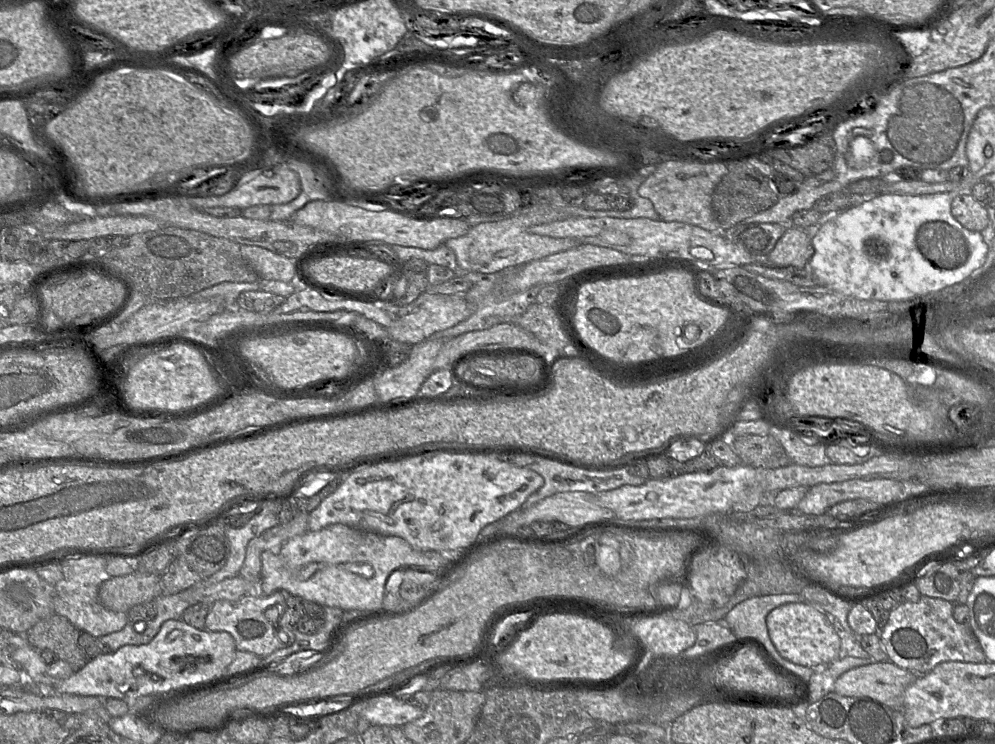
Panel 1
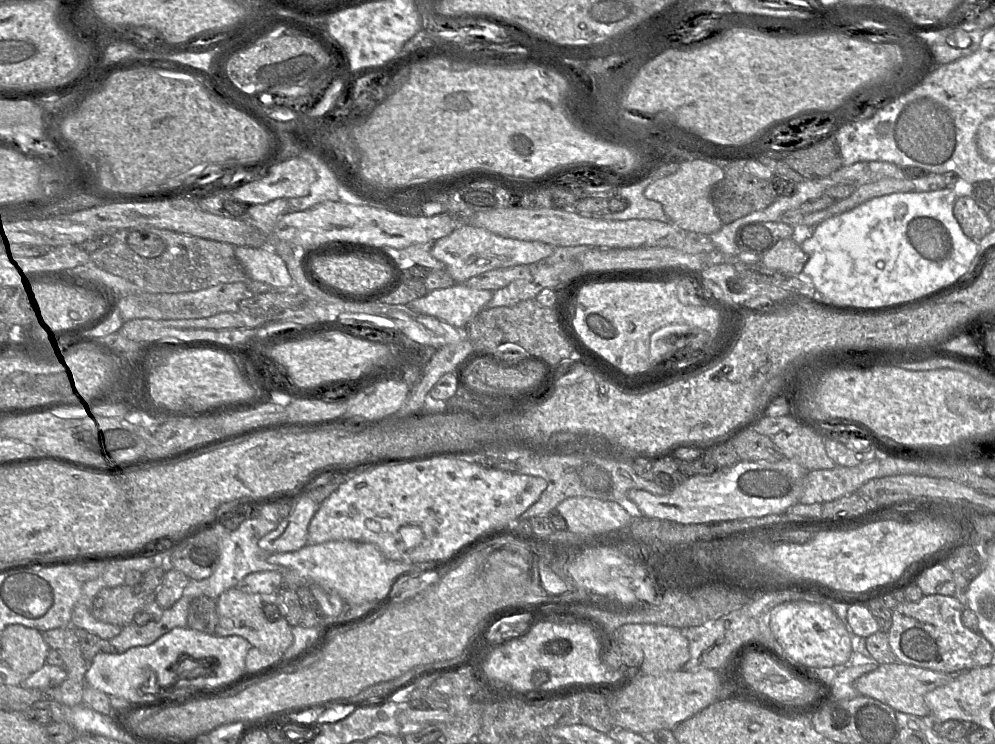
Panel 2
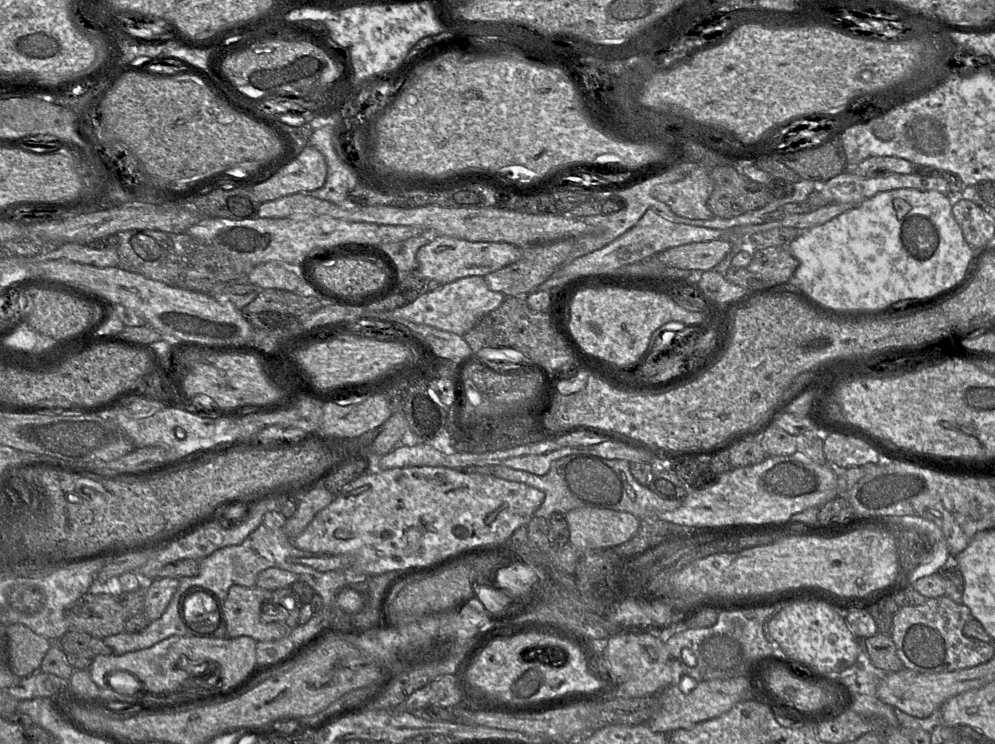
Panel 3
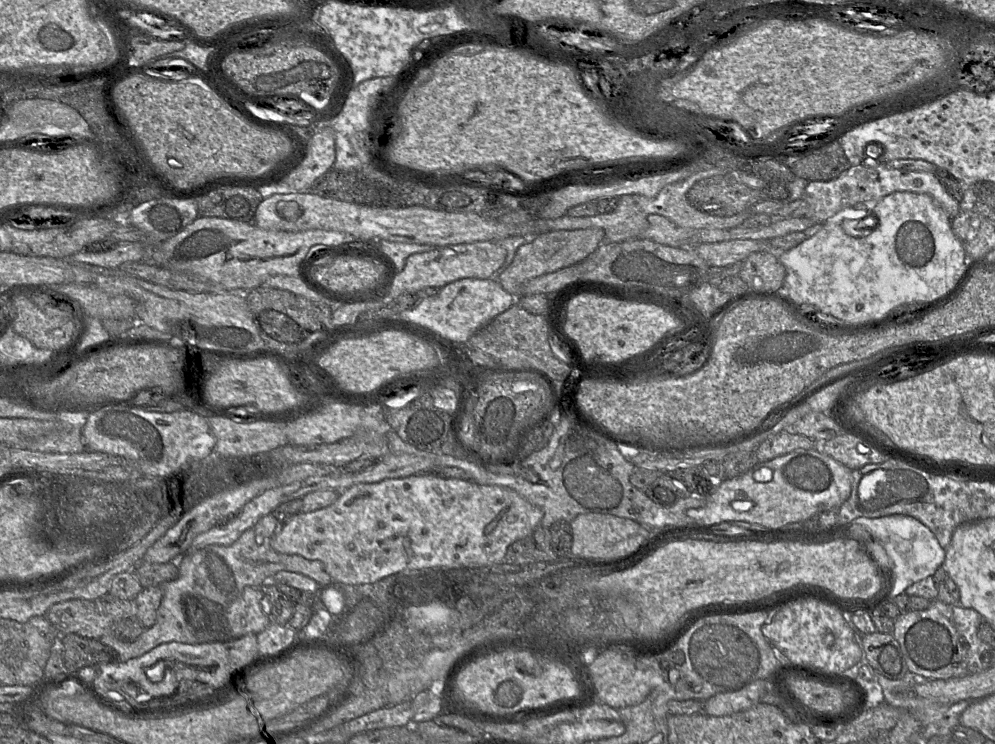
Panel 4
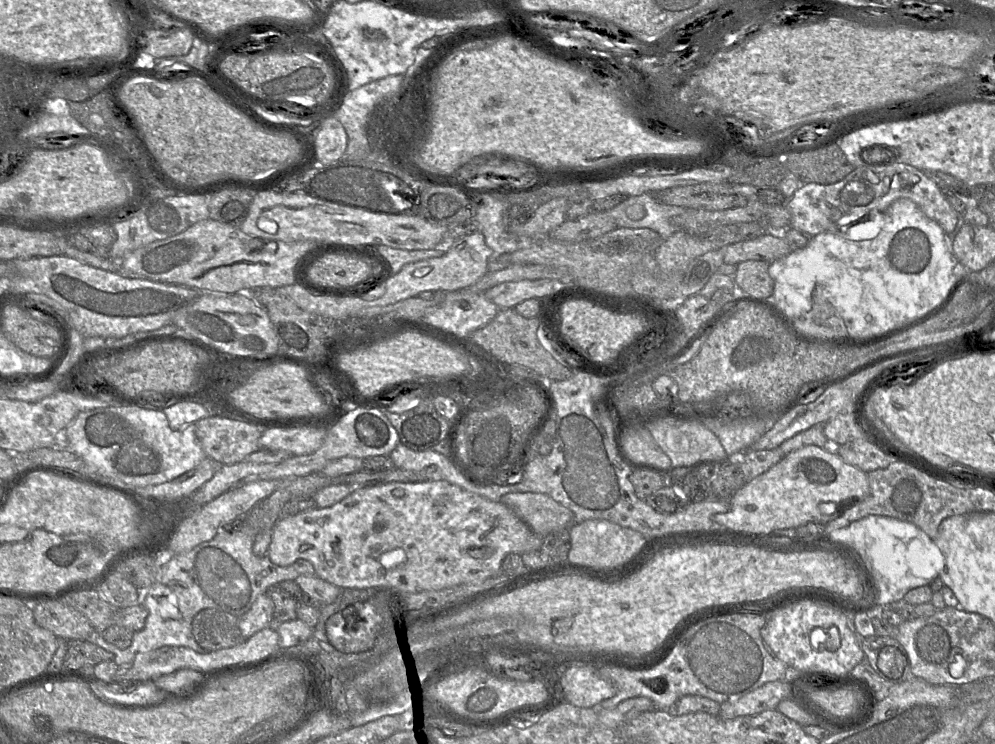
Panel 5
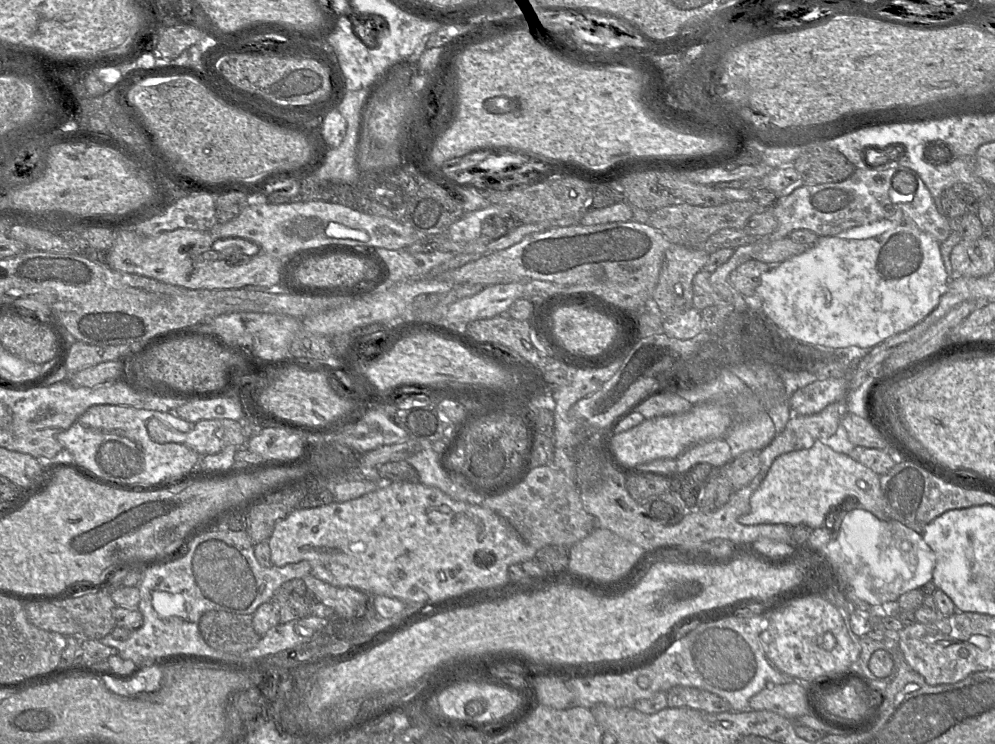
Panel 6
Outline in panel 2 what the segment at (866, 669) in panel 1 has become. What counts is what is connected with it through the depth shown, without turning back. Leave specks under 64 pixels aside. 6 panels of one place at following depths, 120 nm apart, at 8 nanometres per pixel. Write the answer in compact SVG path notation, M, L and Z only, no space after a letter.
M896 661L890 664L880 664L874 671L862 675L855 681L855 688L860 695L876 699L895 711L925 717L929 715L929 708L924 700L925 695L937 687L948 684L956 675L935 672Z

